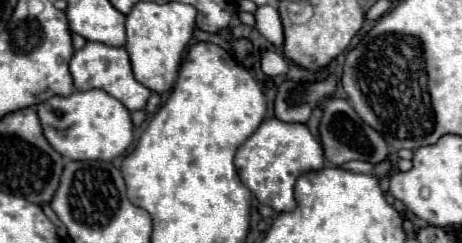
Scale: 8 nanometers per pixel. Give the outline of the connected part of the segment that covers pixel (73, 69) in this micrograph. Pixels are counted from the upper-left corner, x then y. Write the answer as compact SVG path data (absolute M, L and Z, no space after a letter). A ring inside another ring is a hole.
M86 42L84 48L76 50L72 60L70 60L70 74L74 78L74 88L76 90L86 90L86 88L102 88L104 92L110 92L116 100L122 100L122 104L132 112L132 110L142 110L146 106L146 100L150 98L150 90L144 88L140 82L136 82L128 52L124 48L112 48L100 42Z

